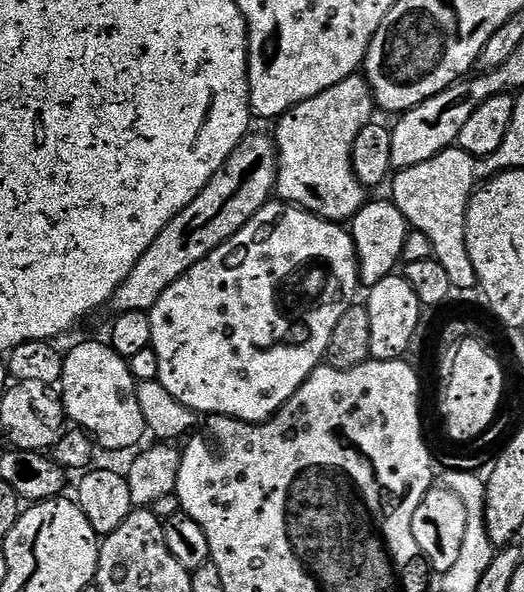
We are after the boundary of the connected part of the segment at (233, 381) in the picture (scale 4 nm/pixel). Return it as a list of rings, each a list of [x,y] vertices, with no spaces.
[[[269,202],[261,210],[257,210],[254,218],[240,232],[233,234],[221,246],[217,246],[197,266],[193,266],[157,302],[149,313],[153,322],[153,338],[151,349],[157,354],[160,363],[158,381],[175,398],[185,406],[192,408],[198,414],[207,416],[232,416],[234,420],[244,420],[246,424],[262,424],[268,420],[274,412],[281,410],[293,394],[313,374],[313,370],[324,363],[329,338],[333,338],[333,329],[337,322],[355,303],[355,291],[361,288],[359,278],[359,259],[355,243],[350,231],[342,223],[334,220],[326,220],[317,214],[307,212],[304,208],[298,208],[295,204],[286,202]]]

